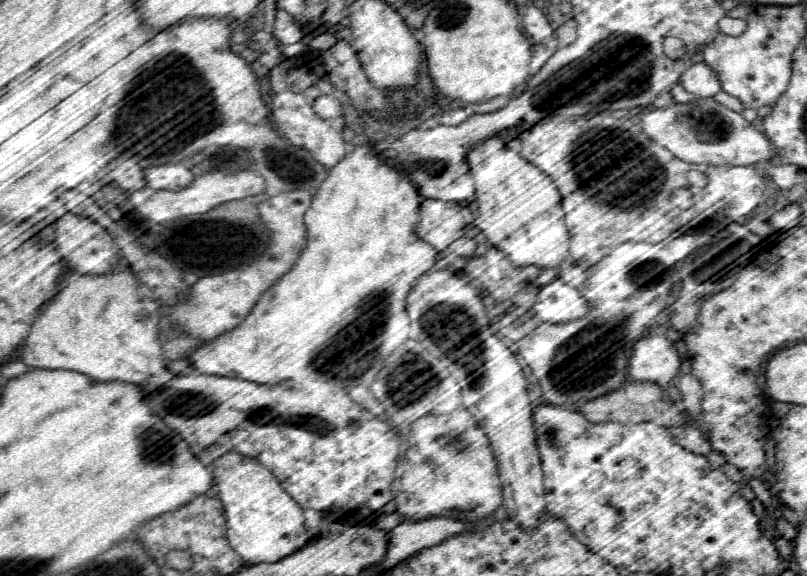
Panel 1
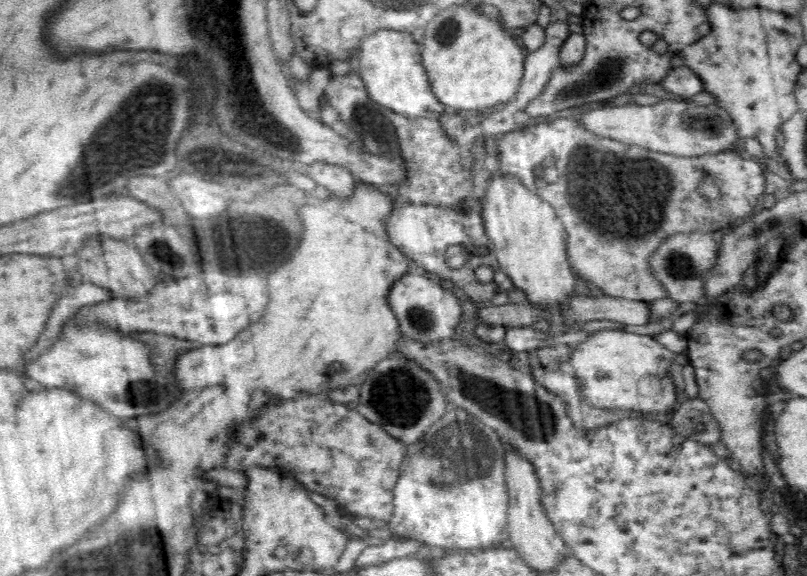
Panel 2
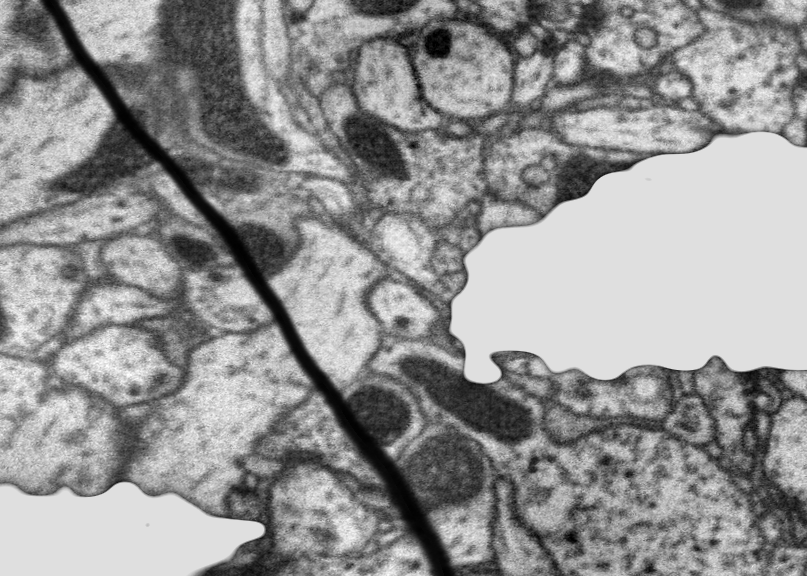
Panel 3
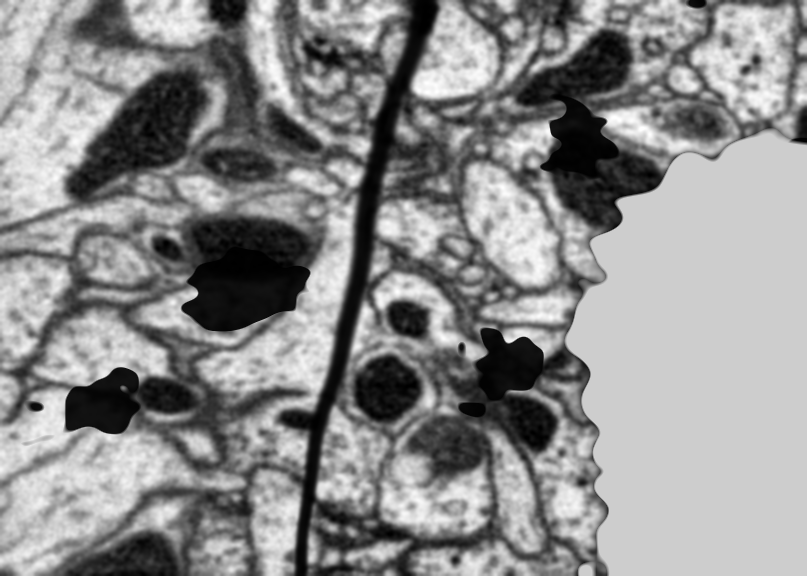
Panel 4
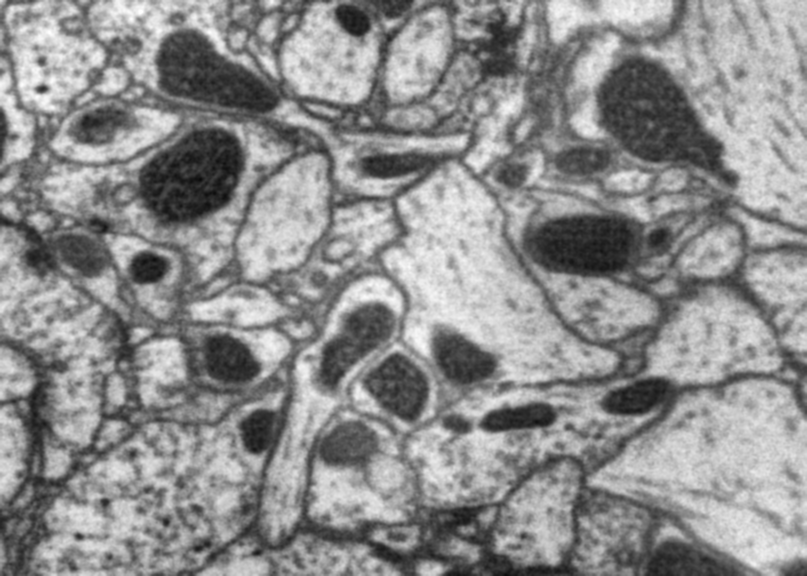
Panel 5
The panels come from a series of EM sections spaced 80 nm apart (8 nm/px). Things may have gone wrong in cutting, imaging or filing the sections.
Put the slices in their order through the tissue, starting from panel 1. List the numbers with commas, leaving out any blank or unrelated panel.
1, 5, 4, 2, 3

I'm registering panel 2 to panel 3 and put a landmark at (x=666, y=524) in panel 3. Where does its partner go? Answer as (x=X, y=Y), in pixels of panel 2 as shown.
(x=677, y=517)

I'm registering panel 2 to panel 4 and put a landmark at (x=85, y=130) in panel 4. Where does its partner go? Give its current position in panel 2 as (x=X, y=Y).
(x=78, y=128)

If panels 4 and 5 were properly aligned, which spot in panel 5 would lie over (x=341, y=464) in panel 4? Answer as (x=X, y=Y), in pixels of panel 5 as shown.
(x=449, y=467)

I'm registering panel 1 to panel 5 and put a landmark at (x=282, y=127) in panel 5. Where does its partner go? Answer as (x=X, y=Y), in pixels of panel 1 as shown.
(x=524, y=127)

